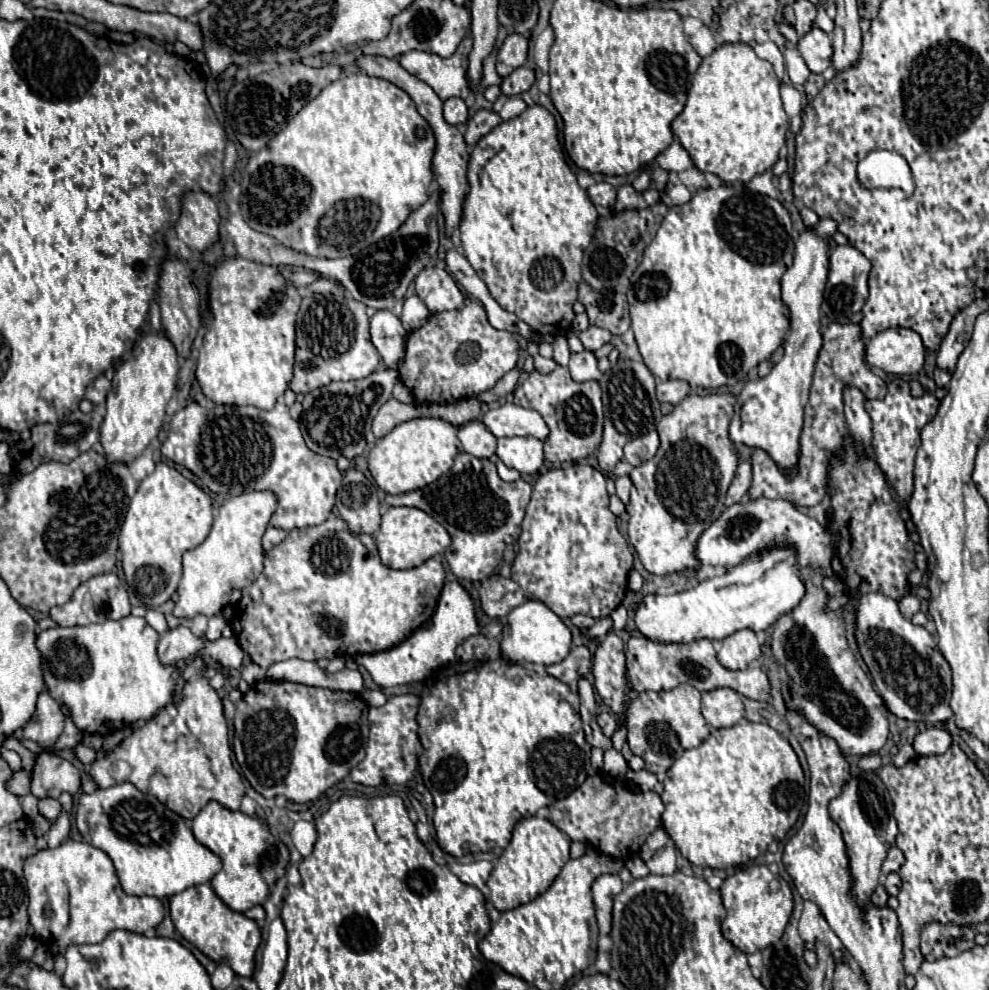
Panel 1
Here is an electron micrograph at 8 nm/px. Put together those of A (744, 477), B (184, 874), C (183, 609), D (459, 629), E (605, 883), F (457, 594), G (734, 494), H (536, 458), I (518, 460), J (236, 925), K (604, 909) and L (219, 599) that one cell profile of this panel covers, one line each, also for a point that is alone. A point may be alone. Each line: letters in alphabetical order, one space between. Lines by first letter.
A G
B
C L
D F
E K
H I
J

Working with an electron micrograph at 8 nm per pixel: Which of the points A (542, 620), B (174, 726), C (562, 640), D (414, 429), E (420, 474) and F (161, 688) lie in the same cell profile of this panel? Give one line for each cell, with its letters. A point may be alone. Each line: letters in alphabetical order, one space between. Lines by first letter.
A C
B
D E
F

